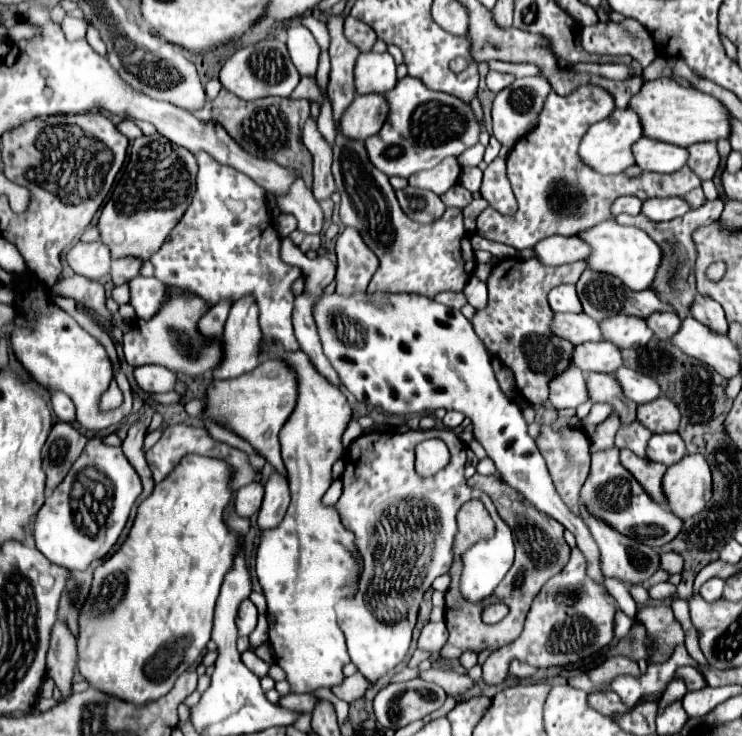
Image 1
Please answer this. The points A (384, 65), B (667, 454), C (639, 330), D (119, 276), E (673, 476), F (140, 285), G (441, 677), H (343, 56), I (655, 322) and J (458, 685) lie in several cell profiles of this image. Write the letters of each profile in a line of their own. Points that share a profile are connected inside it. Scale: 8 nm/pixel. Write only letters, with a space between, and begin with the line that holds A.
A
B
C
D
E
F
G J
H
I

